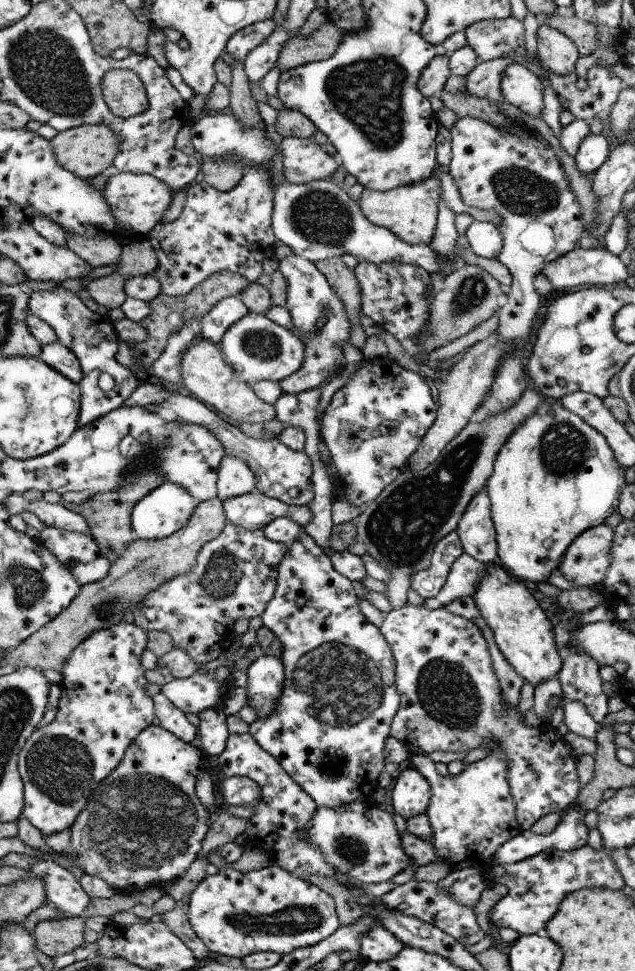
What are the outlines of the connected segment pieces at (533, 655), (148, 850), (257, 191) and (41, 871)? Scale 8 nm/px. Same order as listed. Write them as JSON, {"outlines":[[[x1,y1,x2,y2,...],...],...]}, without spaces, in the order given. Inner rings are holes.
{"outlines":[[[498,560,488,562,486,566,488,572,472,594,472,600,492,629,500,652,525,682,536,687,540,682,557,676,562,668,563,658,554,640,554,622,546,616,545,610,529,592,526,584,508,574]],[[150,725,145,728,140,734,132,741,132,744,128,746,124,754,124,758,120,761,120,764,109,773,104,781,101,782,99,790,96,792,95,800,92,805,87,805,78,816,76,816,76,822,70,826,70,843,72,849,76,854,78,854,77,860,72,862,75,866,80,868,84,874,98,876,106,882,109,886,118,890,122,894,135,894,140,892,140,890,146,890,150,886,168,886,179,880,188,872,190,865,196,860,198,854,201,850,201,844,206,836,208,830,210,830,210,825,212,821,210,819,210,814,208,813,206,807,200,802,196,794,196,781,202,769,208,770,210,772,210,777,212,778,212,788,214,788,214,795,216,795,219,790,222,781,222,776,217,770,214,759,206,757,203,752,200,752,198,748,192,746,192,744,186,744,183,740,180,740,177,736,174,736,172,732,168,732,165,728,158,725]],[[252,166,244,173,242,180,232,190,226,192,216,190,201,179,190,185,180,216,172,222,158,223,146,236,158,259,154,276,160,283,162,293,170,297,186,296,214,272,230,271,241,274,251,283,256,282,263,273,264,259,272,259,275,256,276,237,272,232,271,222,273,208,272,179,266,168]],[[40,859,33,864,29,873,44,882,46,898,52,906,64,910,70,917,82,916,90,897,66,868,52,861]]]}

